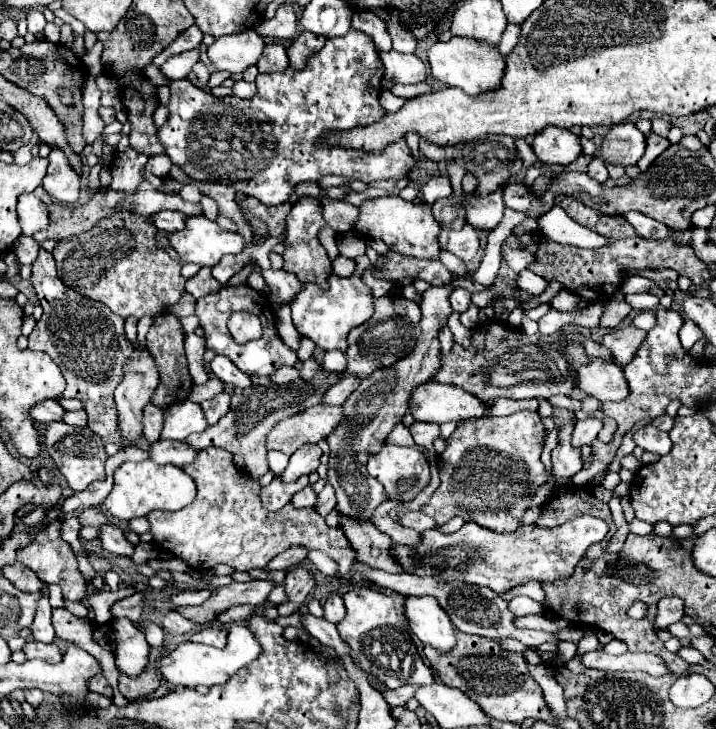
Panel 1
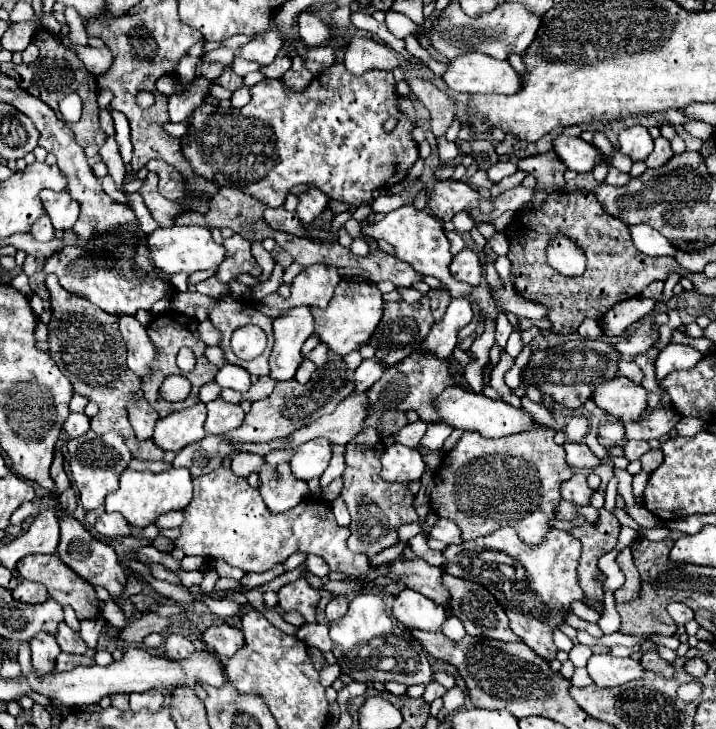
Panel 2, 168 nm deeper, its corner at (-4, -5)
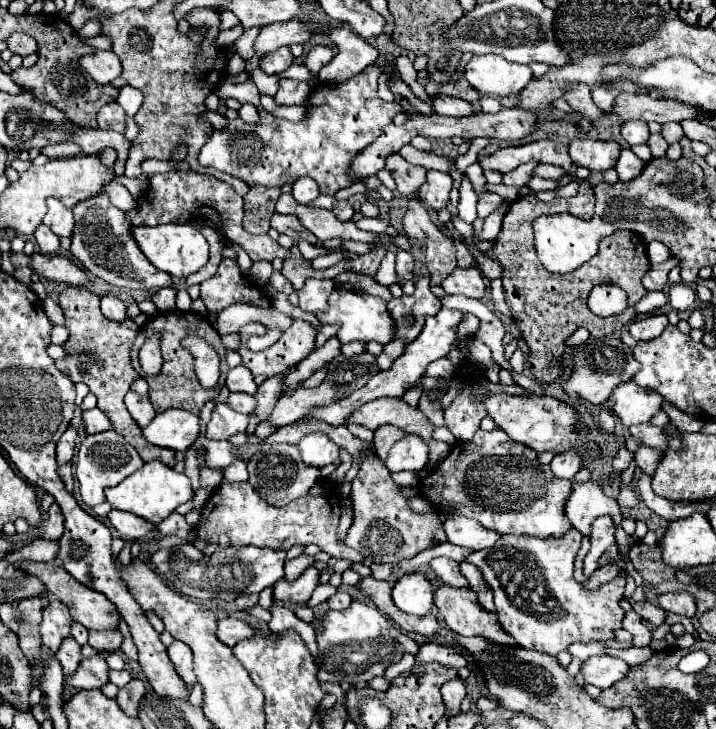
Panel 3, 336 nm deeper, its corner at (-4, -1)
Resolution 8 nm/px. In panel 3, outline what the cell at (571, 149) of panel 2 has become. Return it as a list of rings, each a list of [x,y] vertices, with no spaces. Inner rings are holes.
[[[576,138],[568,146],[570,158],[576,166],[584,166],[588,170],[608,170],[614,168],[618,162],[620,146],[612,142],[602,140],[590,140],[590,138]]]

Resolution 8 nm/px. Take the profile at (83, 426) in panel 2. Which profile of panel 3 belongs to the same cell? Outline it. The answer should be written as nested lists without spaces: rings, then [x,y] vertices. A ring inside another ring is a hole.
[[[86,410],[82,412],[82,420],[84,420],[84,428],[86,428],[86,434],[96,434],[96,432],[104,432],[110,428],[110,420],[98,410]]]

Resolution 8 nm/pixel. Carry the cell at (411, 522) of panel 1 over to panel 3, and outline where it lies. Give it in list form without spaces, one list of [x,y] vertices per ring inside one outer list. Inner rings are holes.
[[[450,516],[444,522],[444,530],[448,534],[448,542],[462,546],[462,548],[474,548],[482,550],[486,546],[494,546],[500,538],[498,532],[482,528],[476,520],[464,518],[464,516]]]

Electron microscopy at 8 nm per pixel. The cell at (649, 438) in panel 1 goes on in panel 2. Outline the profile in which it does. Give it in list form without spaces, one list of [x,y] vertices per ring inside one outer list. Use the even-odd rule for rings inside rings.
[[[628,440],[626,444],[624,444],[624,458],[628,460],[628,462],[632,462],[632,460],[638,460],[644,452],[648,452],[650,450],[650,446],[648,446],[648,442],[644,442],[644,440]]]

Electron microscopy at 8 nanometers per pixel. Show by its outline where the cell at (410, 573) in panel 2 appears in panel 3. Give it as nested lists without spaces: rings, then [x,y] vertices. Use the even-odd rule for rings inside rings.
[[[440,584],[434,592],[436,608],[440,610],[448,628],[460,636],[484,636],[498,644],[516,644],[502,628],[494,614],[480,608],[476,594],[466,590],[454,590],[454,586]]]

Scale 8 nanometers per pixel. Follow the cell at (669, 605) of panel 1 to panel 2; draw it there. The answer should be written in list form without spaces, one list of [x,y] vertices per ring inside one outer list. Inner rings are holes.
[[[668,604],[668,614],[674,618],[674,622],[676,624],[686,624],[686,622],[690,622],[692,618],[694,618],[694,612],[686,606],[686,604]]]

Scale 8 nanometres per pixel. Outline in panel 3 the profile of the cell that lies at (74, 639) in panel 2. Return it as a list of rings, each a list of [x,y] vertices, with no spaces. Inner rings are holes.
[[[70,636],[70,638],[66,638],[66,640],[62,642],[62,646],[58,648],[56,658],[58,658],[58,660],[60,660],[60,664],[62,664],[64,674],[72,674],[72,672],[78,668],[80,660],[82,660],[80,644],[78,644],[72,636]]]

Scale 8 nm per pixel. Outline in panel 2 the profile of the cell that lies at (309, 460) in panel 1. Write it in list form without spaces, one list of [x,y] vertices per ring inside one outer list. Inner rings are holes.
[[[316,438],[316,440],[304,442],[296,448],[294,458],[290,460],[290,466],[292,466],[292,472],[296,478],[310,480],[310,478],[322,476],[330,458],[332,458],[330,442],[326,438]]]

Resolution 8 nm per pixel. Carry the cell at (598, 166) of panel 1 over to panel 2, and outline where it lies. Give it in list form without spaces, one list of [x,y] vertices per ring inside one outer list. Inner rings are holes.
[[[610,166],[610,172],[608,172],[606,182],[608,182],[608,184],[612,184],[612,186],[622,186],[622,184],[630,182],[630,174],[622,174],[618,168]]]

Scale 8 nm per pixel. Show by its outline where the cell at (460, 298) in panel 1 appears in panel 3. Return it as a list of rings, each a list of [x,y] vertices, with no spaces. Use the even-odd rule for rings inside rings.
[[[440,308],[440,312],[436,316],[426,318],[426,324],[424,324],[424,330],[420,332],[420,336],[406,346],[404,354],[394,360],[390,370],[382,370],[382,372],[374,374],[368,380],[366,386],[362,386],[354,394],[338,400],[338,402],[334,402],[334,404],[330,404],[326,408],[314,408],[312,410],[312,418],[318,418],[318,420],[324,420],[328,424],[338,426],[338,424],[344,424],[346,418],[350,416],[350,412],[356,410],[364,402],[370,402],[370,400],[376,400],[376,398],[382,398],[382,396],[396,396],[396,398],[402,396],[406,392],[406,388],[412,386],[426,372],[430,362],[438,360],[438,358],[442,358],[442,356],[446,356],[450,352],[450,348],[452,348],[452,344],[456,340],[456,328],[458,328],[460,322],[462,322],[462,312],[450,310],[450,308]]]

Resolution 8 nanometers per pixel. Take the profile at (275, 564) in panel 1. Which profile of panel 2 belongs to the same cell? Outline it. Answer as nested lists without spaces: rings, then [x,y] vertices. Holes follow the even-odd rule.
[[[308,556],[308,560],[306,560],[304,564],[306,564],[306,568],[308,568],[310,572],[314,572],[318,578],[324,578],[324,576],[328,574],[328,564],[326,564],[322,558],[318,558],[318,556]]]

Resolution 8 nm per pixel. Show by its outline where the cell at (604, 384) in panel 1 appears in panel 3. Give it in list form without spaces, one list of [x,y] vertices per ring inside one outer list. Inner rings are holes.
[[[622,382],[614,388],[608,398],[608,408],[622,420],[624,426],[648,422],[654,414],[660,412],[662,396],[652,390],[642,390],[638,384]]]

